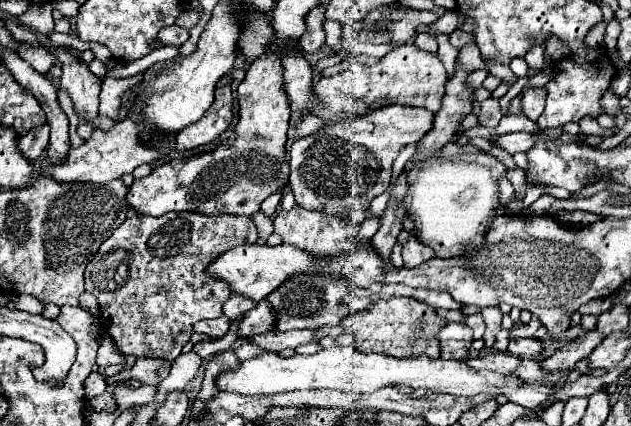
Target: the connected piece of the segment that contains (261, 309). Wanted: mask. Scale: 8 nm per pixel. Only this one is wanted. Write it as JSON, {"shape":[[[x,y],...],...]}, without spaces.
{"shape":[[[262,299],[254,309],[250,309],[246,313],[246,317],[240,323],[240,337],[252,337],[264,331],[272,331],[276,325],[276,315],[272,311],[272,307],[268,305],[266,299]]]}

